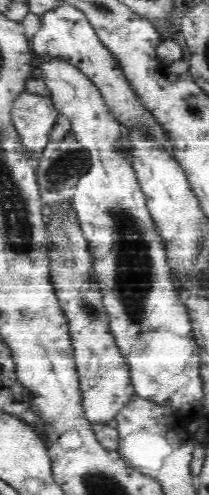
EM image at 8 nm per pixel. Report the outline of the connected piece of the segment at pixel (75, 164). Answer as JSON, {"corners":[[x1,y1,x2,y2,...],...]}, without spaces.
{"corners":[[68,135,60,140,50,140,43,148,35,167,39,188,60,192,60,190,66,190,66,188,70,190,75,187,77,182,90,170,91,156,89,150,78,142,76,137]]}

